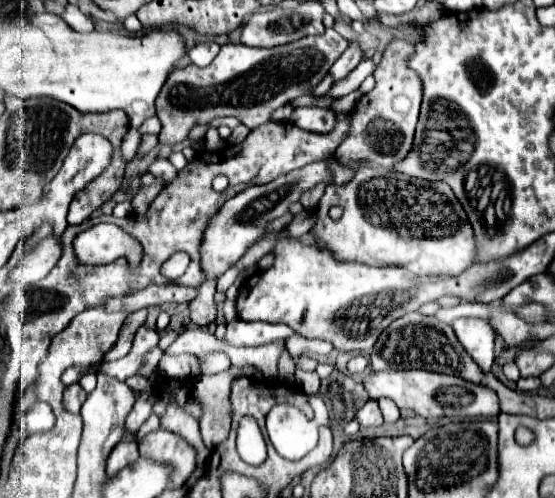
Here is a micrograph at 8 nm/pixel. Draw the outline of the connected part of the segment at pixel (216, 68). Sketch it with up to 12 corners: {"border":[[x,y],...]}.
{"border":[[322,37],[226,43],[176,67],[156,99],[158,141],[238,117],[248,129],[308,95],[346,51]]}

